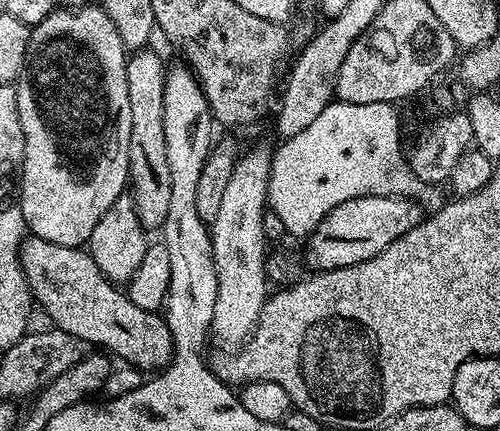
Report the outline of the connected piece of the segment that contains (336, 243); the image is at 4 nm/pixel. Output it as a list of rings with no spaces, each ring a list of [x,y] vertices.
[[[352,197],[339,203],[321,220],[309,234],[305,245],[305,257],[314,270],[338,269],[355,263],[363,263],[383,247],[391,247],[399,235],[407,235],[411,227],[423,219],[422,206],[408,197]]]

